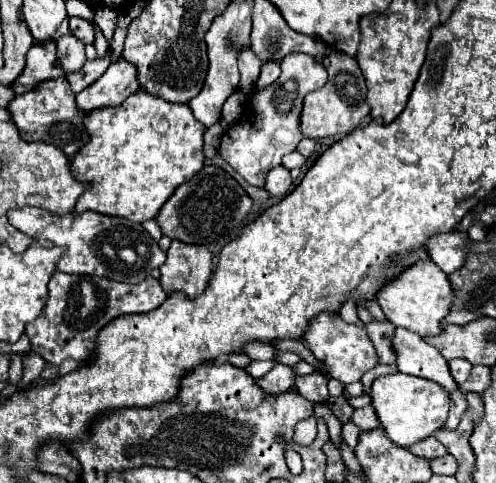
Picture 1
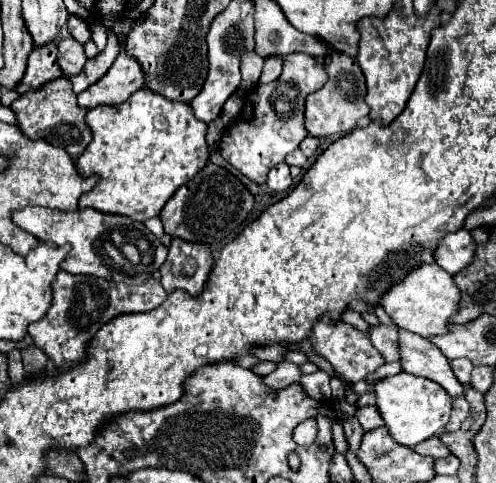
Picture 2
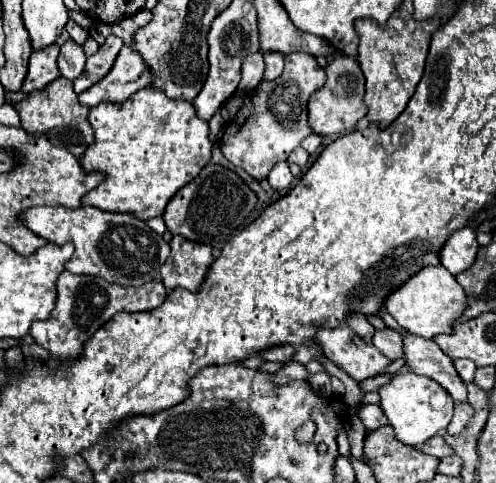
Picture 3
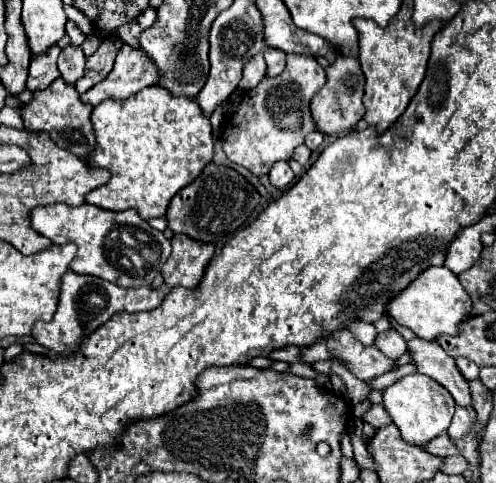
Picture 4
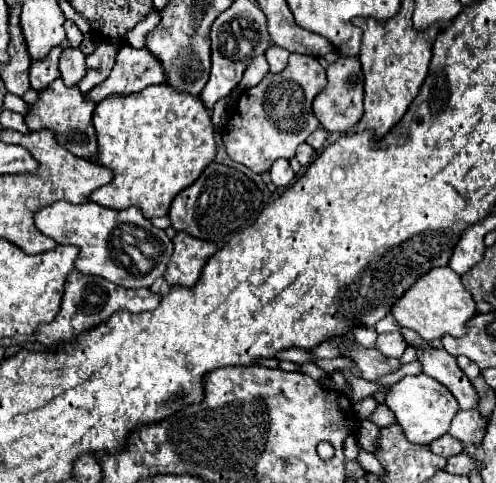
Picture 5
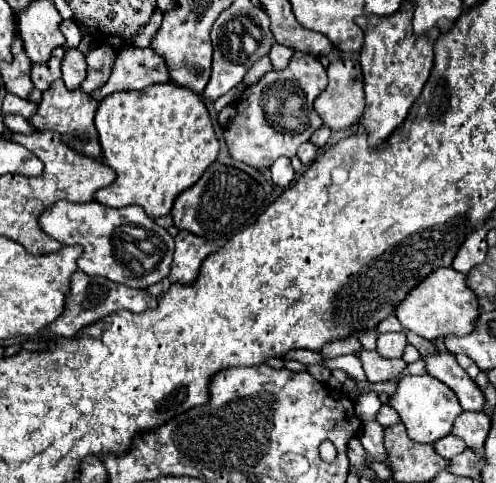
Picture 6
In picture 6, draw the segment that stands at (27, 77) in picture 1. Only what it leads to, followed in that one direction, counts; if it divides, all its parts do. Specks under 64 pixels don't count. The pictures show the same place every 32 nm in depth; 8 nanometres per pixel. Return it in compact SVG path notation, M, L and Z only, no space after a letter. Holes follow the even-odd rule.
M54 48L48 64L34 64L32 66L32 84L38 90L48 90L54 80L62 76L60 72L60 62L64 58L64 48Z

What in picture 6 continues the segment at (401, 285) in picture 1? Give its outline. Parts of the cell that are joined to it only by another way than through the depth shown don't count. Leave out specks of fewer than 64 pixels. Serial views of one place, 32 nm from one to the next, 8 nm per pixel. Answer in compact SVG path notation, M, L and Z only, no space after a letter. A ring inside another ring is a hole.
M438 268L432 272L432 276L426 276L412 292L400 302L400 308L396 308L396 318L400 324L418 336L426 340L444 338L448 334L454 336L466 336L472 332L474 322L480 314L478 310L478 298L476 294L466 286L466 276L452 270L452 268Z

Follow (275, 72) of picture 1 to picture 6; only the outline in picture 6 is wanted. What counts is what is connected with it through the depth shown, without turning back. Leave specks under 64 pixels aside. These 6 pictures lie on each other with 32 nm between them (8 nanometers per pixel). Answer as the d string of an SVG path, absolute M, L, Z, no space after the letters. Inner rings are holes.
M274 44L274 46L270 48L270 52L268 52L268 58L270 58L270 62L272 62L272 70L282 70L282 68L290 62L292 54L294 54L294 52L292 52L290 48L280 46L280 44Z

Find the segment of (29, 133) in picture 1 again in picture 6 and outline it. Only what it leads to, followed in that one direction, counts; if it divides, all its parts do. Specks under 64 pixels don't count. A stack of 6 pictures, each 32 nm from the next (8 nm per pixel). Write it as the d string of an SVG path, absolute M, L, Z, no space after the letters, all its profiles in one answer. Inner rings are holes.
M64 80L52 82L52 86L42 92L42 102L38 104L38 110L34 116L28 118L30 126L36 130L54 130L60 134L62 142L72 148L74 152L80 152L82 156L100 160L100 142L98 142L98 132L94 128L94 114L96 114L98 102L84 94L80 88L68 90L64 86Z

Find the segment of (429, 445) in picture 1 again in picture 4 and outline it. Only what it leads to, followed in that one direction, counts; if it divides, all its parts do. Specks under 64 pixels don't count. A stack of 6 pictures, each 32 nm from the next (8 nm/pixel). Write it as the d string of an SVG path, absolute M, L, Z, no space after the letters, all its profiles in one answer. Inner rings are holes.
M442 434L442 436L436 436L436 440L430 440L426 446L424 446L426 452L434 454L434 456L440 456L440 458L446 458L446 456L454 456L458 454L456 446L448 440L448 434Z

